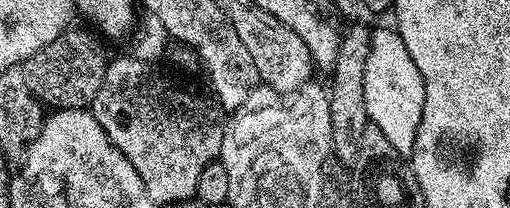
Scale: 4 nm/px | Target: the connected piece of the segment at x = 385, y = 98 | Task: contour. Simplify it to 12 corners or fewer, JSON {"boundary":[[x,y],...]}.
{"boundary":[[391,26],[371,30],[367,120],[408,157],[424,81]]}

